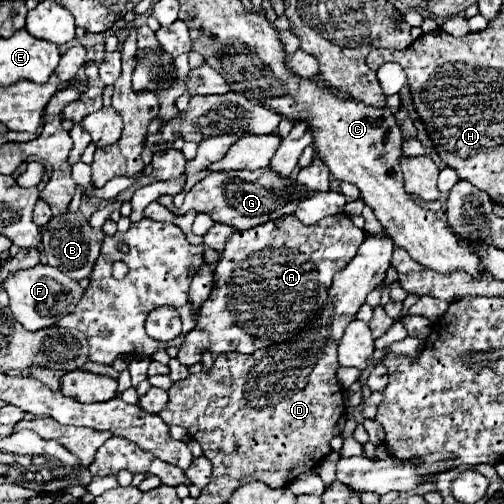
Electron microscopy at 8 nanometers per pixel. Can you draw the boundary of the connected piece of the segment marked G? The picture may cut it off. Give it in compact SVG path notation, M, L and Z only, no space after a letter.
M270 166L266 168L258 168L254 172L250 170L236 170L236 172L212 172L208 174L204 180L200 180L184 198L184 204L178 208L178 212L186 214L188 210L196 210L196 212L206 212L214 222L218 224L228 224L236 230L248 230L254 226L260 226L264 222L270 220L278 220L280 216L288 216L294 214L294 208L298 204L298 200L302 200L302 196L312 196L314 192L302 188L302 184L290 184L290 178L282 180L282 176L274 176L274 170Z

